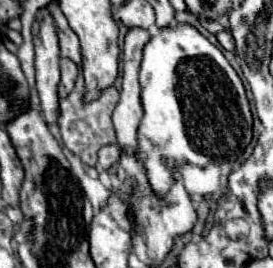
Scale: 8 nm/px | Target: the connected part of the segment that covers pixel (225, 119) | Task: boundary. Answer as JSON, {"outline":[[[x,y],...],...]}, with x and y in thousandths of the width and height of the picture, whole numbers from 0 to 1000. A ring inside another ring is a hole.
{"outline":[[[648,82],[641,97],[604,97],[560,134],[531,187],[509,269],[516,306],[516,381],[524,381],[524,448],[509,470],[509,597],[538,619],[553,701],[590,731],[626,694],[626,612],[707,604],[722,619],[766,619],[780,604],[846,597],[861,604],[919,530],[927,440],[897,328],[853,246],[817,209],[810,179],[780,172],[722,104],[685,82]]]}

